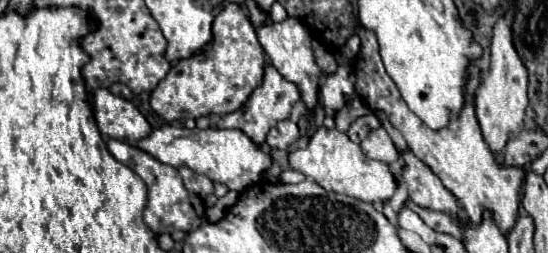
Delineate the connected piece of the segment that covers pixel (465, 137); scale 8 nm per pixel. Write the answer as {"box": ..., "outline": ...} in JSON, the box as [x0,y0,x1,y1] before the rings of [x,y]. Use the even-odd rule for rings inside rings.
{"box":[353,27,525,235],"outline":[[[363,27],[359,31],[359,37],[361,37],[361,51],[359,51],[357,65],[353,65],[353,71],[357,75],[357,93],[369,105],[369,109],[373,109],[373,111],[381,109],[387,113],[389,121],[403,133],[409,149],[421,161],[425,161],[433,169],[433,173],[441,179],[441,183],[461,201],[463,209],[467,211],[467,215],[473,223],[481,221],[483,209],[491,209],[493,221],[497,223],[501,233],[507,235],[517,221],[519,191],[521,191],[521,183],[525,177],[525,169],[501,165],[497,161],[495,153],[485,143],[485,139],[481,139],[481,127],[477,127],[477,115],[473,111],[475,91],[481,83],[481,69],[475,63],[469,63],[469,67],[467,67],[469,77],[467,77],[467,87],[465,87],[465,107],[461,109],[457,119],[453,119],[447,127],[435,131],[435,129],[429,129],[401,99],[397,85],[387,75],[387,71],[381,63],[377,37],[373,35],[373,31]]]}

